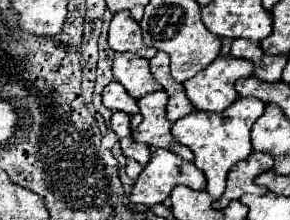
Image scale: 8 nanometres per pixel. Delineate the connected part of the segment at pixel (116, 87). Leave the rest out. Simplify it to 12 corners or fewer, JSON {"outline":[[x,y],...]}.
{"outline":[[118,81],[102,91],[102,103],[112,111],[138,113],[132,99]]}

